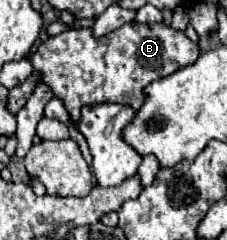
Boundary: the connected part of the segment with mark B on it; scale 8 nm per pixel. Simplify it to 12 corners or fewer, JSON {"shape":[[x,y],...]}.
{"shape":[[165,23],[103,37],[67,29],[31,57],[63,101],[121,103],[193,65],[199,47]]}

